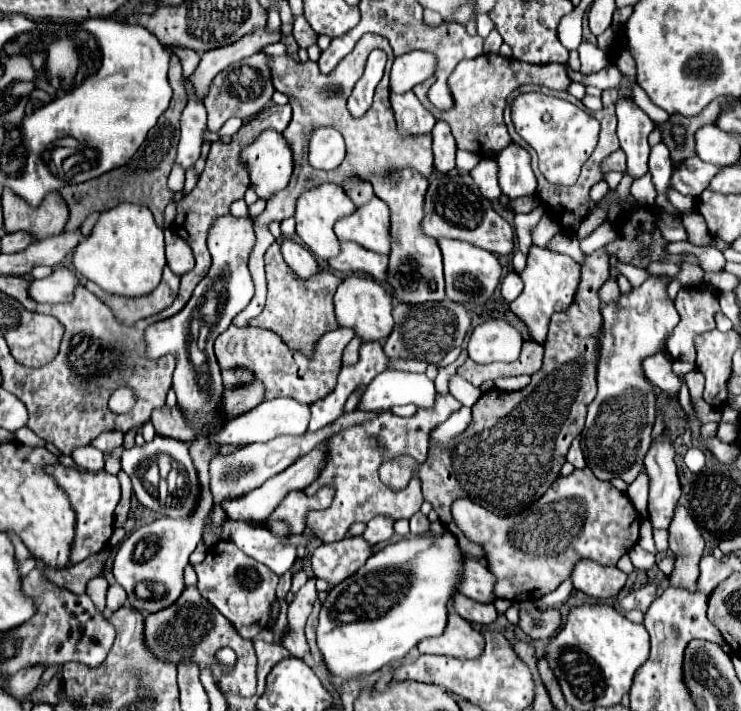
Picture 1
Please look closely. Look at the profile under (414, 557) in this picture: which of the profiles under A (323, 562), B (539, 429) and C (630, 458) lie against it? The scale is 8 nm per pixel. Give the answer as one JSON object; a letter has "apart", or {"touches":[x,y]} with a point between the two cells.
{"A":{"touches":[353,573]},"B":{"touches":[453,535]},"C":"apart"}

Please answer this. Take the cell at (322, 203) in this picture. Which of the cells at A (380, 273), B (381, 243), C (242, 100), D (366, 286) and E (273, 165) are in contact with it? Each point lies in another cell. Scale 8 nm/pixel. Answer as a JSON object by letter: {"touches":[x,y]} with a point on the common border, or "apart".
{"A":{"touches":[338,254]},"B":{"touches":[338,220]},"C":"apart","D":"apart","E":"apart"}

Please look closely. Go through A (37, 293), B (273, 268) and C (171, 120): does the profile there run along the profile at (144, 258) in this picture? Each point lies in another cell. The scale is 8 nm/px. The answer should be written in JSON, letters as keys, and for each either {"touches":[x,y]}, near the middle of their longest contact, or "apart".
{"A":{"touches":[76,272]},"B":"apart","C":{"touches":[140,205]}}

